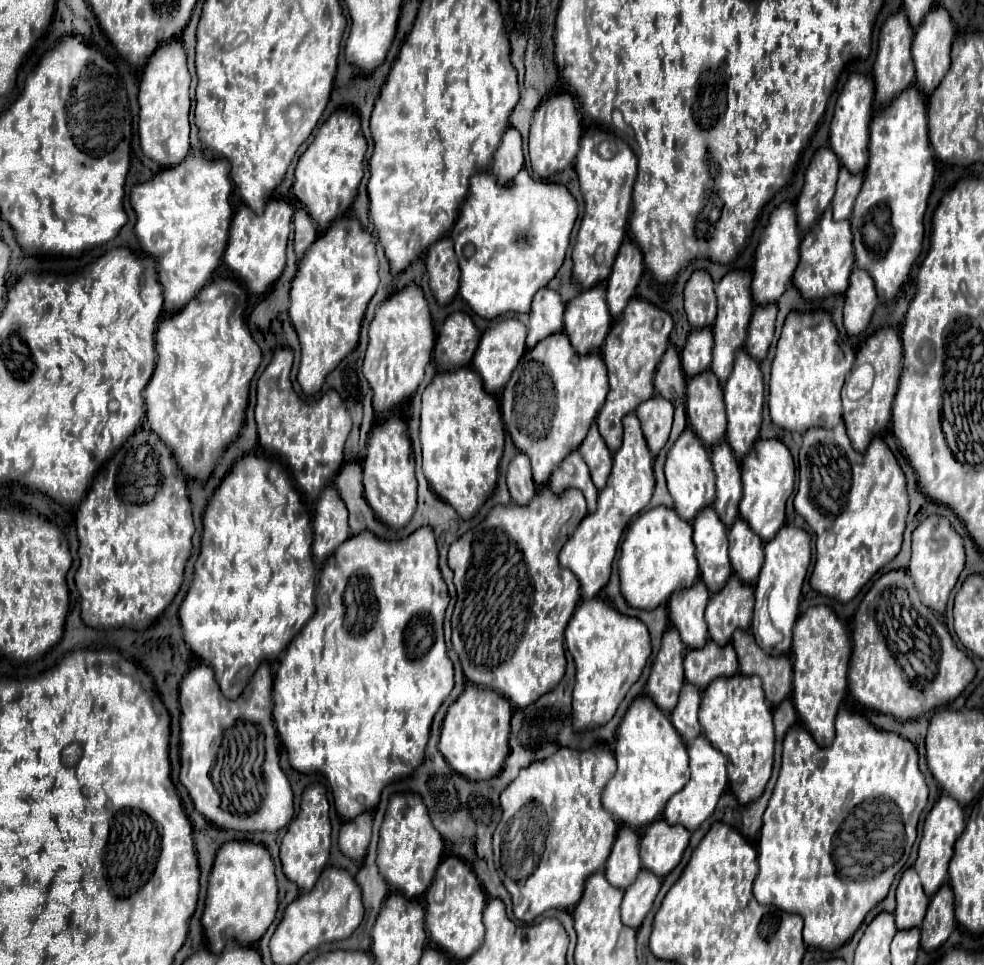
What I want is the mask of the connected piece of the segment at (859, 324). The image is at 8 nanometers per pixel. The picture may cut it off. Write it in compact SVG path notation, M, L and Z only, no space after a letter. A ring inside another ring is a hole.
M852 272L850 276L850 286L844 294L844 328L846 328L846 334L848 336L858 336L860 332L866 330L870 318L872 318L872 312L874 308L878 306L876 304L876 288L872 288L872 278L868 276L868 272Z

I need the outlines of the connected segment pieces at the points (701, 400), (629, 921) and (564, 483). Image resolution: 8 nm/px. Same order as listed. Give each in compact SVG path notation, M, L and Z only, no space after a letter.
M706 370L686 382L686 410L694 434L706 448L712 448L726 434L726 406L720 382Z
M640 872L640 876L634 880L634 884L624 892L622 902L622 924L628 928L638 930L650 912L654 898L660 890L662 880L656 880L652 872Z
M574 450L572 454L568 454L562 462L562 466L554 472L552 480L550 480L552 492L554 494L562 494L568 488L578 488L582 490L586 502L588 502L588 514L592 514L596 510L596 500L598 500L598 490L592 484L590 476L588 476L588 466L584 464L582 456L578 450Z

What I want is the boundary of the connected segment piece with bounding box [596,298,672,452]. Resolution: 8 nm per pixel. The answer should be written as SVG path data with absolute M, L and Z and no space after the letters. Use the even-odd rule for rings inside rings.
M632 298L628 302L628 308L624 310L624 320L614 322L610 334L606 336L604 348L602 348L602 360L608 370L610 390L606 396L606 402L596 418L598 432L604 438L604 444L610 452L616 452L620 448L622 440L622 418L628 412L634 412L640 402L650 400L656 396L654 390L654 372L658 366L658 360L668 348L668 338L672 332L672 316L656 306L652 306L646 300ZM662 318L664 324L656 324L656 330L652 328L654 320Z

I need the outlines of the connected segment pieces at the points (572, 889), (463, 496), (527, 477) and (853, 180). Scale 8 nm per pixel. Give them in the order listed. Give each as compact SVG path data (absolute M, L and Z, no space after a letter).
M596 746L586 752L562 748L544 762L532 762L502 792L500 800L504 814L494 832L494 864L512 896L512 912L518 920L532 922L550 908L572 910L582 898L586 878L604 868L616 840L618 824L604 812L600 796L614 772L616 760L606 746Z
M472 368L438 372L422 394L422 470L440 500L452 504L462 520L478 514L492 496L498 480L498 464L504 452L504 424L498 400L484 392L480 376Z
M518 452L508 466L508 490L512 494L512 502L518 506L526 506L538 494L538 488L532 480L528 456L522 452Z
M840 168L840 176L838 176L838 186L836 186L836 194L832 198L832 214L836 220L848 220L852 214L852 204L856 202L856 192L860 192L860 184L862 184L864 176L848 176L848 172L844 172L844 168Z

